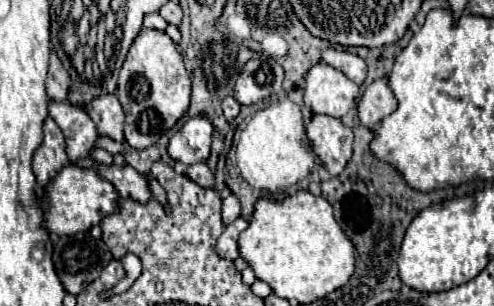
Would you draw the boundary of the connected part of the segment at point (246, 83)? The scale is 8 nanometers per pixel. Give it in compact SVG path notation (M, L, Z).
M249 60L249 62L245 64L245 68L243 68L243 72L239 74L237 84L235 84L235 100L237 100L239 104L247 104L247 106L249 106L249 104L261 102L261 100L265 100L265 98L271 96L269 88L259 86L259 84L255 82L255 72L257 72L259 66L261 66L259 60Z

